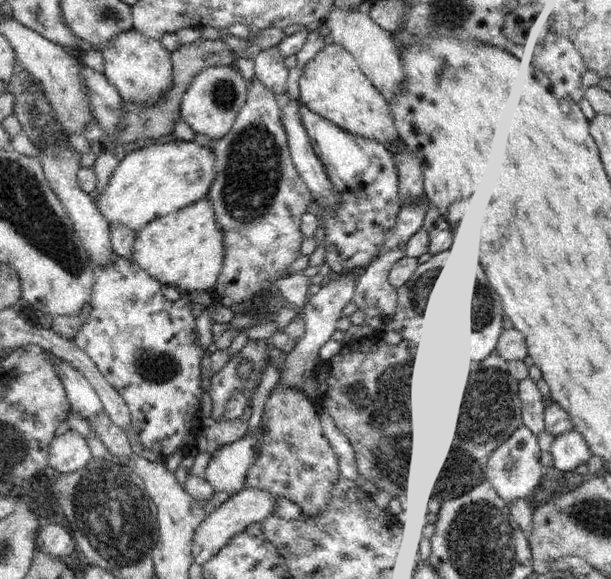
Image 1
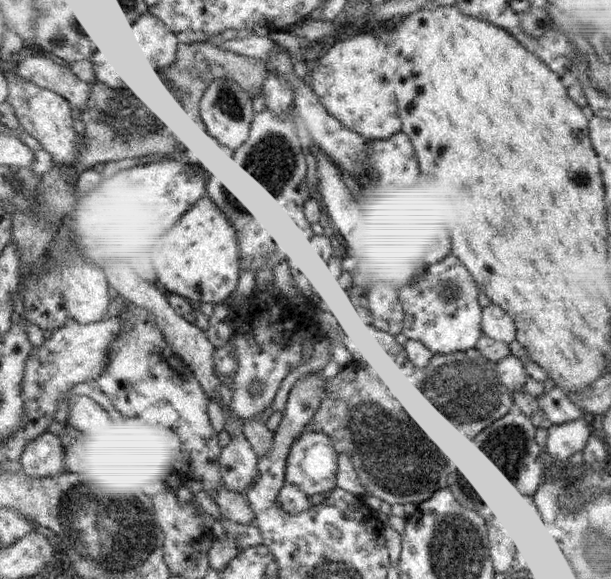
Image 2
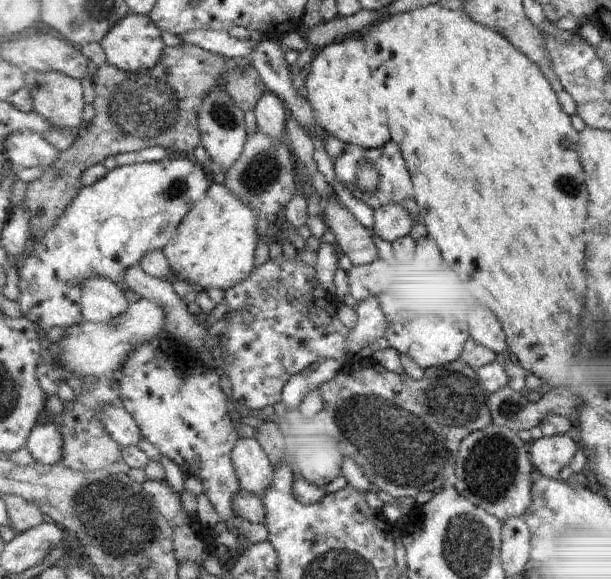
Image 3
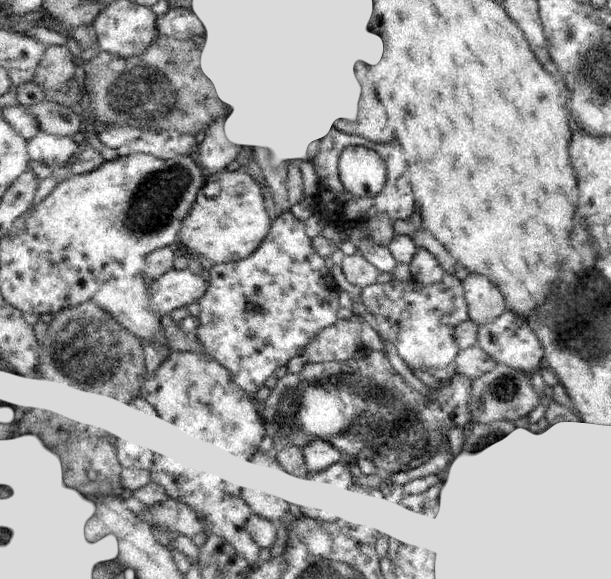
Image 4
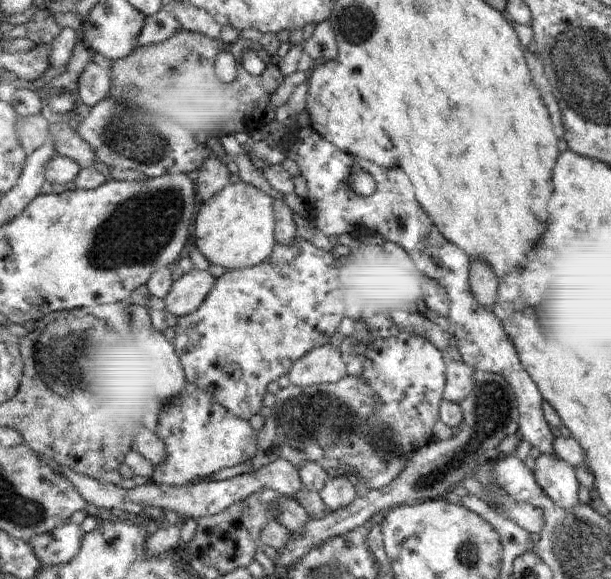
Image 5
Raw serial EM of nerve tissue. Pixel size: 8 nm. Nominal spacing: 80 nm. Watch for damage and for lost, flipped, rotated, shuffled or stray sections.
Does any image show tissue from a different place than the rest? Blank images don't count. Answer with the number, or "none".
none

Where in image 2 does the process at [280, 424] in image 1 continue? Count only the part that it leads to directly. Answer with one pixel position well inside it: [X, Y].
[313, 465]

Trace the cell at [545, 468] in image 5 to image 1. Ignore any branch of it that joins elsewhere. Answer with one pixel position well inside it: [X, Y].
[569, 451]

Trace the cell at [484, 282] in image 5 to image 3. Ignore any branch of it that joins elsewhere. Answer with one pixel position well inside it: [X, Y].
[485, 327]

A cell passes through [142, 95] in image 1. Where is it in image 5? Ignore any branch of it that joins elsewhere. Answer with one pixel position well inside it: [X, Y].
[114, 28]

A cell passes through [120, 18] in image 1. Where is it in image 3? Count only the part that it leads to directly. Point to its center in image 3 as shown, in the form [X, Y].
[83, 0]

